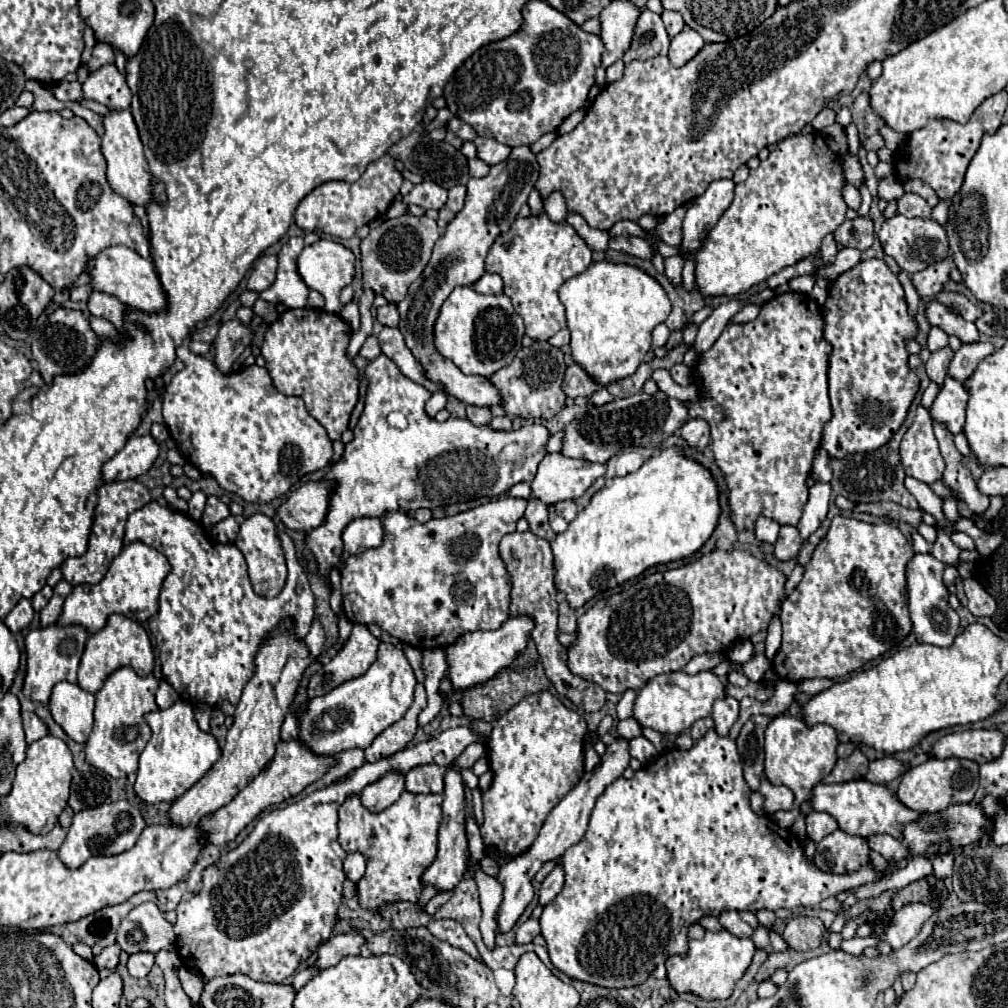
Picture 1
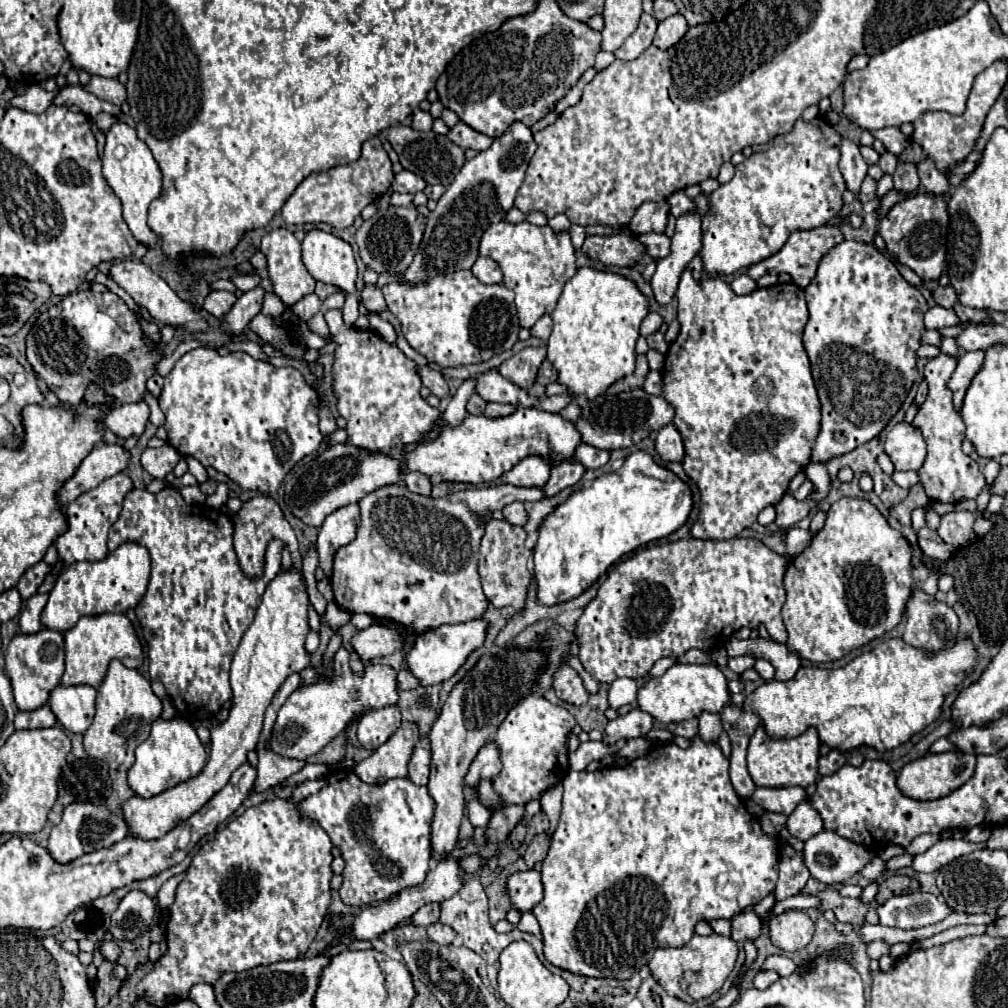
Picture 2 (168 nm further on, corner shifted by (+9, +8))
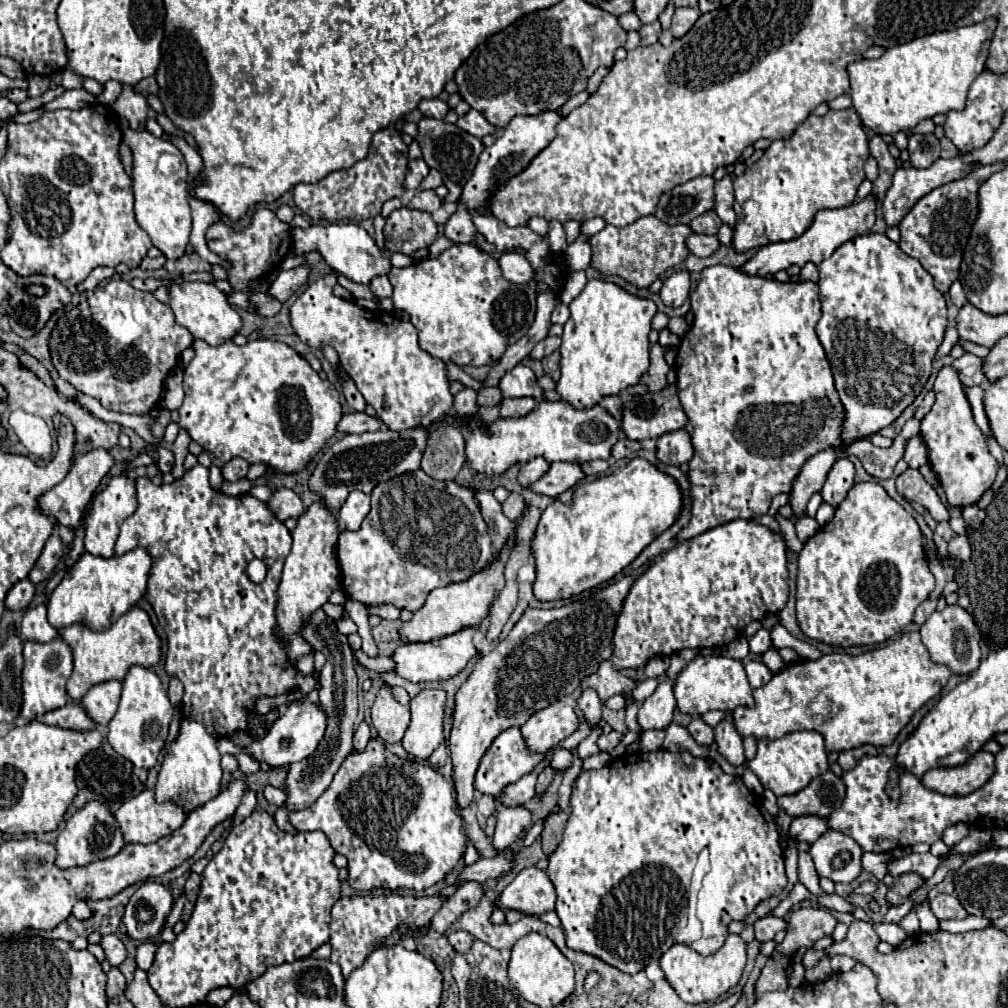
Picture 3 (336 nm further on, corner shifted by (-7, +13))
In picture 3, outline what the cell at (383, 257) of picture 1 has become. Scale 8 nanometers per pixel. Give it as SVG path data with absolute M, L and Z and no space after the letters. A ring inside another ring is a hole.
M400 207L390 213L384 227L384 245L390 251L414 255L418 249L426 249L438 237L438 225L428 211L416 211Z

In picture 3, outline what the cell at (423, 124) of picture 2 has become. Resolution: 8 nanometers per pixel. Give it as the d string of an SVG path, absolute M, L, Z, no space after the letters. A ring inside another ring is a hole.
M424 99L418 109L422 111L424 117L430 117L430 119L444 119L446 113L448 113L448 105L440 99Z

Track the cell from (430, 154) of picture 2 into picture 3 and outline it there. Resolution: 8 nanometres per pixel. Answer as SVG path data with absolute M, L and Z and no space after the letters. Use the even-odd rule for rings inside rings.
M420 119L418 123L418 135L414 137L416 143L420 145L422 149L422 157L424 161L440 171L442 179L444 179L444 185L448 187L448 195L446 195L446 201L458 201L460 197L460 189L464 187L464 181L468 181L468 177L472 175L472 169L484 149L484 145L480 143L478 137L472 137L470 133L464 133L462 129L458 129L456 125L450 125L450 123L444 123L444 121L436 121L436 119Z

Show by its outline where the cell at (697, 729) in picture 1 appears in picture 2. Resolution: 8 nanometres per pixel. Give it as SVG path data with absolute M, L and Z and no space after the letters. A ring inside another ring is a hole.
M690 718L690 720L684 720L684 722L676 724L674 736L684 736L684 738L692 740L696 734L698 734L698 718Z

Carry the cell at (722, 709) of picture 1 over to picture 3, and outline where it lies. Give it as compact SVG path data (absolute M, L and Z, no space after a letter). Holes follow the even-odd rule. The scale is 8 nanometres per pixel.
M720 721L714 727L714 739L718 745L720 755L730 763L730 765L742 765L744 759L744 747L742 747L742 737L732 725L732 721Z

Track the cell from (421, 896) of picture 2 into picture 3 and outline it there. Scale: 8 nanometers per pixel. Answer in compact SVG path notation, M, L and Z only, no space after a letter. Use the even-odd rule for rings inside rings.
M496 855L494 859L480 859L472 865L466 865L460 875L456 877L458 885L464 885L468 881L476 881L476 883L484 883L488 877L502 877L508 869L512 867L512 857L508 855Z

